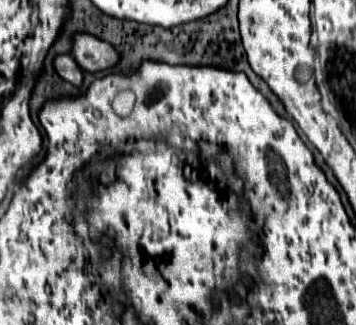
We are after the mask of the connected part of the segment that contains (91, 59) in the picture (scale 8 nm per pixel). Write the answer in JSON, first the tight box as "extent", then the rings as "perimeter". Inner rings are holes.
{"extent":[72,34,118,72],"perimeter":[[[74,34],[72,56],[78,66],[88,72],[106,70],[118,60],[118,52],[108,42],[94,38],[92,34]]]}

